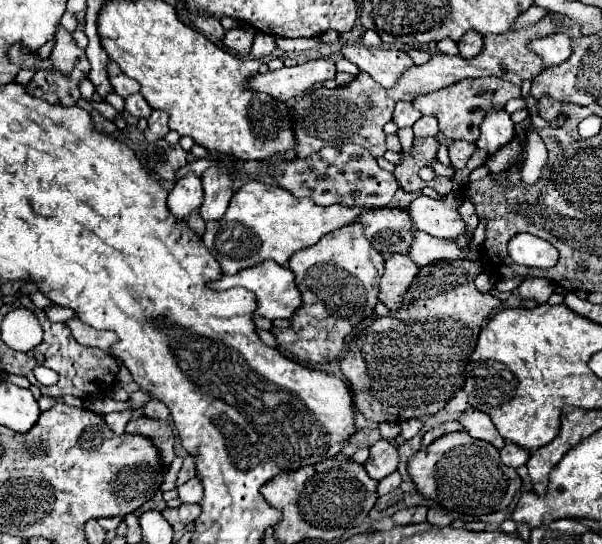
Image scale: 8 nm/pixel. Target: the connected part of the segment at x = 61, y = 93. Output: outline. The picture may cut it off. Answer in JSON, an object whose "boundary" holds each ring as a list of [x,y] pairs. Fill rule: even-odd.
{"boundary":[[[57,24],[57,32],[55,32],[55,46],[53,46],[53,52],[51,52],[51,68],[49,70],[41,70],[41,72],[35,72],[35,76],[31,78],[31,82],[25,86],[25,90],[35,96],[35,98],[41,98],[49,104],[57,104],[57,106],[75,106],[77,100],[81,98],[81,92],[79,92],[79,82],[87,80],[89,76],[89,58],[85,54],[85,50],[81,50],[71,32],[65,30],[61,24]]]}

